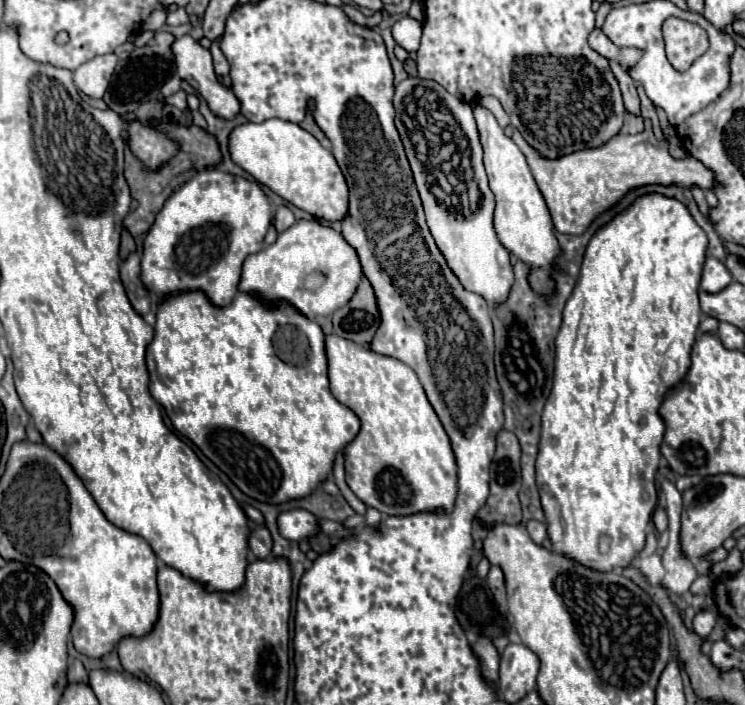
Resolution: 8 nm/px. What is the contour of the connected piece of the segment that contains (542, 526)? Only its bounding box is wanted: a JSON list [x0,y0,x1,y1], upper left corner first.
[525,519,547,545]

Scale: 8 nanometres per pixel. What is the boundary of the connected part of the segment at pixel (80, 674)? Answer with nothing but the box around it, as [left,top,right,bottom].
[69,659,87,683]

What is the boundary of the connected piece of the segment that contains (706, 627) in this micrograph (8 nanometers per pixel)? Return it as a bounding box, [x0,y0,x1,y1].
[693,609,717,637]

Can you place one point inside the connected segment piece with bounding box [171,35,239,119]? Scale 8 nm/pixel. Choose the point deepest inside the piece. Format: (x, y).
(194, 64)

